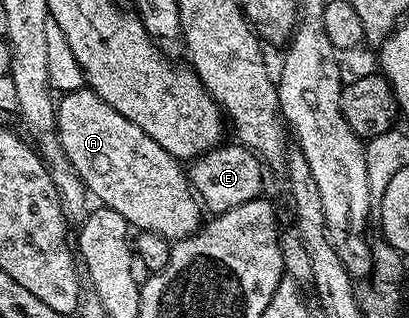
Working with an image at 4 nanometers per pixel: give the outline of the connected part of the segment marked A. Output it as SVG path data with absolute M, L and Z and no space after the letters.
M90 88L64 93L58 99L57 129L61 148L65 148L65 156L87 187L90 197L99 198L95 200L113 208L113 212L121 212L128 227L148 234L160 234L168 240L178 240L196 234L203 225L205 214L194 189L189 185L189 174L184 163L165 152L153 136L145 136L133 120L125 120L117 108L109 108L109 104L105 104L105 100L101 100L101 96L94 94Z

